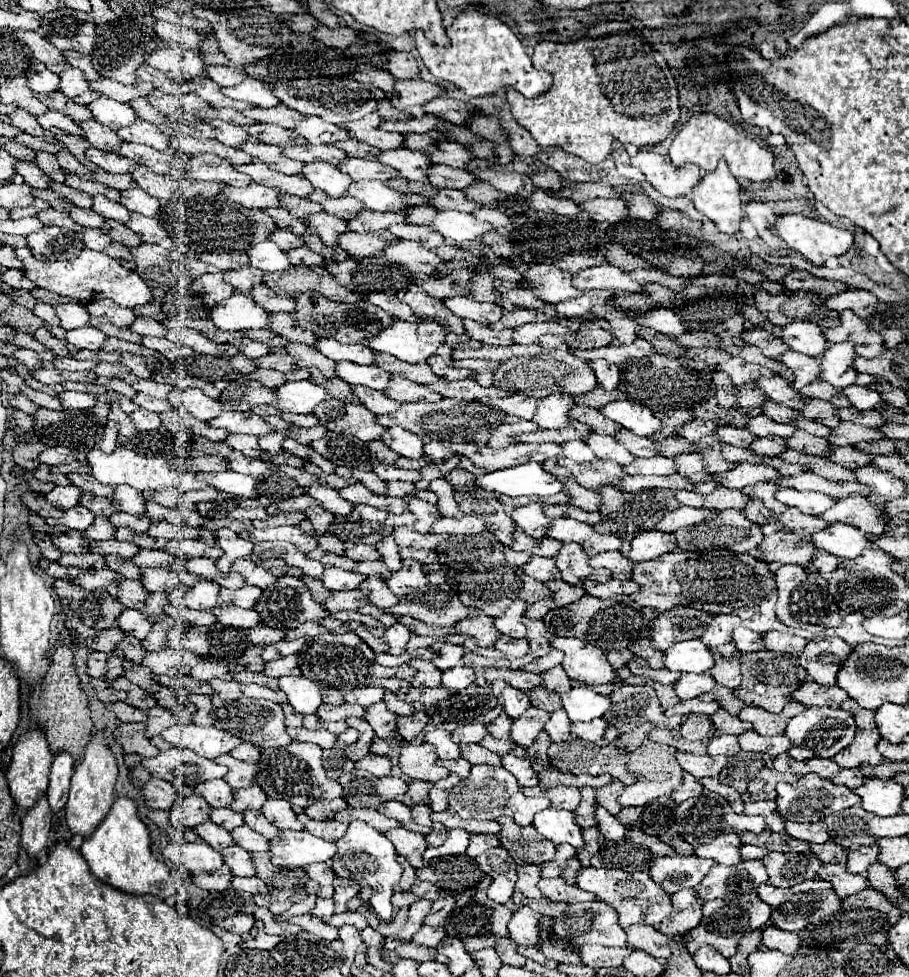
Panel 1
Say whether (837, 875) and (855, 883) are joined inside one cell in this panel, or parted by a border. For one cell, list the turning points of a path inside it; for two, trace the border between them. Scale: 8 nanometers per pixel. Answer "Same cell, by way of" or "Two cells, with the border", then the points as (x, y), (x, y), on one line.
Same cell, by way of (846, 878)

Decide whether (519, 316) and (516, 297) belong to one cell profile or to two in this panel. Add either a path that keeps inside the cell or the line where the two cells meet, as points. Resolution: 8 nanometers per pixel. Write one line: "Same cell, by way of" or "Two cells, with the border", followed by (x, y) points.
Two cells, with the border (504, 311), (511, 311), (515, 308), (526, 308), (529, 310), (543, 312), (543, 314), (545, 314), (547, 318), (551, 319)

